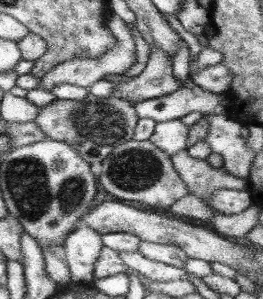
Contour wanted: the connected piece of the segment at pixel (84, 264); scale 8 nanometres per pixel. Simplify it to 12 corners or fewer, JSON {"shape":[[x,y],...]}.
{"shape":[[82,225],[64,238],[71,283],[93,283],[104,247]]}

